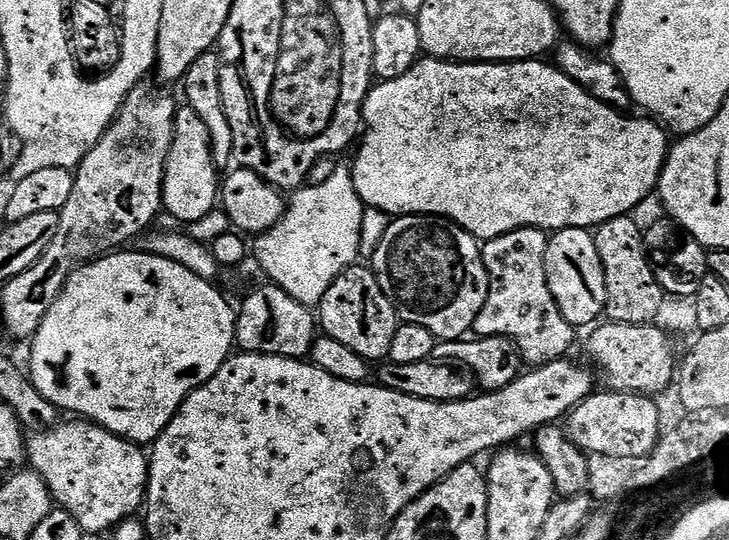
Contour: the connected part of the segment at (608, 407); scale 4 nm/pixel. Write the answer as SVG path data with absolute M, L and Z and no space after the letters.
M615 390L593 391L566 420L568 437L585 454L610 454L610 458L643 461L652 455L662 435L660 404L651 395Z

